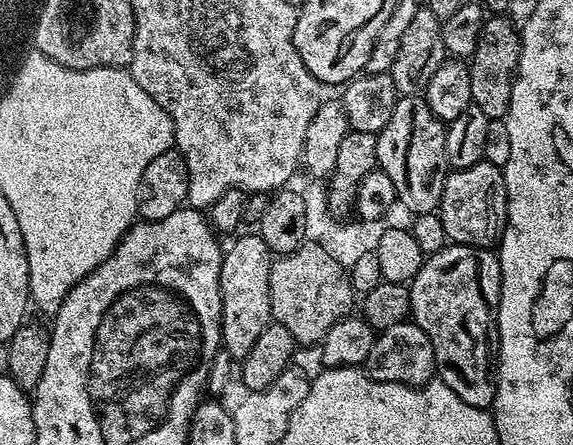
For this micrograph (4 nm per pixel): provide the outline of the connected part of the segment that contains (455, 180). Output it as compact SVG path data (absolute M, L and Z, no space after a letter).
M485 159L467 169L455 169L447 176L442 188L442 201L436 210L444 223L447 238L455 245L475 245L477 249L490 249L499 244L502 228L506 226L506 174Z

